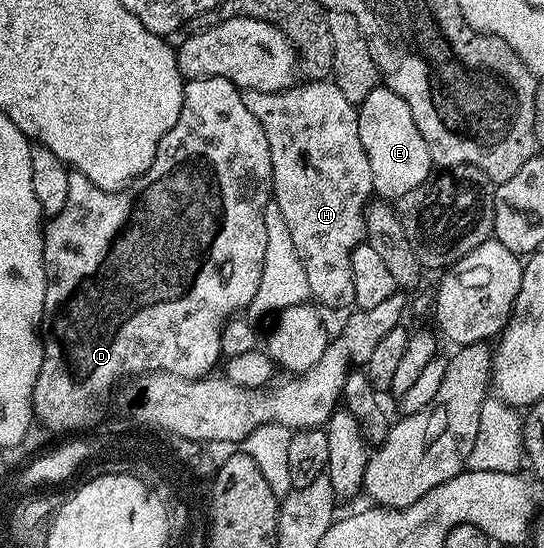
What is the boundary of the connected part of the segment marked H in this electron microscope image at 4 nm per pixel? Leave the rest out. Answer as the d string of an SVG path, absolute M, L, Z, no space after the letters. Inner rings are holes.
M304 81L289 87L287 91L274 93L245 91L243 97L246 109L258 117L258 125L262 125L270 145L272 199L278 209L282 209L286 225L290 225L294 247L298 249L298 257L306 269L309 296L313 300L316 298L315 302L321 308L351 308L354 304L352 254L356 247L365 242L364 213L374 195L370 161L366 157L366 149L362 149L362 137L358 137L357 104L346 101L342 89L331 81Z

